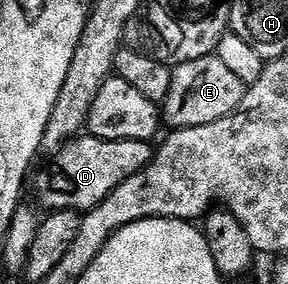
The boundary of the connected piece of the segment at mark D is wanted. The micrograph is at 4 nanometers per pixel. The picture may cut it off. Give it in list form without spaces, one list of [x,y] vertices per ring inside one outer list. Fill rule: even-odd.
[[[80,136],[63,145],[63,149],[54,155],[47,175],[39,182],[39,202],[44,211],[77,210],[86,212],[101,204],[117,184],[129,180],[141,168],[151,163],[153,146],[151,142],[137,140],[117,140],[106,142],[104,138]]]

